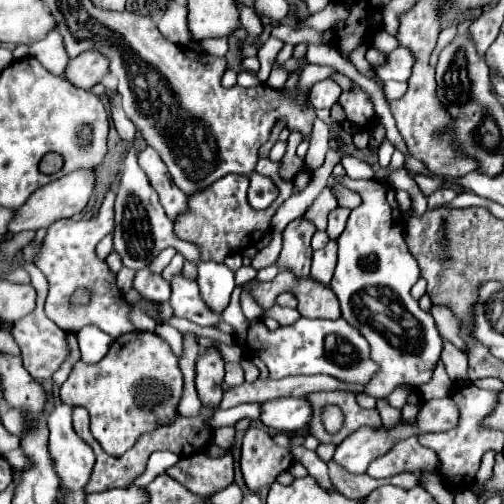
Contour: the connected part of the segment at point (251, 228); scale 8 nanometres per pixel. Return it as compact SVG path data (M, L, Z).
M259 159L255 171L259 175L269 177L277 189L279 195L277 199L267 207L267 209L253 209L247 201L247 187L249 187L249 177L243 175L225 175L219 181L215 181L213 185L209 185L205 191L197 191L191 193L187 197L187 209L173 221L173 231L179 239L191 241L195 245L199 245L201 249L201 261L217 261L221 263L227 255L231 253L241 253L247 247L253 247L255 241L259 241L267 229L269 229L269 221L273 217L273 213L277 211L277 207L289 199L293 195L293 183L285 181L281 177L277 177L277 165L269 159Z

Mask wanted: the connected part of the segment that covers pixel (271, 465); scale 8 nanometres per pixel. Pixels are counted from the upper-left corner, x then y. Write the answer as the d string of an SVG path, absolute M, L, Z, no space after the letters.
M251 427L241 445L241 471L249 491L257 493L263 485L275 483L277 475L293 465L293 453L271 441L267 431Z

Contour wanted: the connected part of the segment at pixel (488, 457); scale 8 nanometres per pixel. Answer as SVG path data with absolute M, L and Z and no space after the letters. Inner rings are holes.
M487 451L487 453L483 455L481 471L477 473L477 485L473 487L473 491L475 491L479 485L483 485L483 483L493 475L493 457L495 457L495 451Z

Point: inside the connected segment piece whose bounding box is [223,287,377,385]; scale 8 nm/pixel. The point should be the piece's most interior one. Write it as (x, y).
(310, 346)

